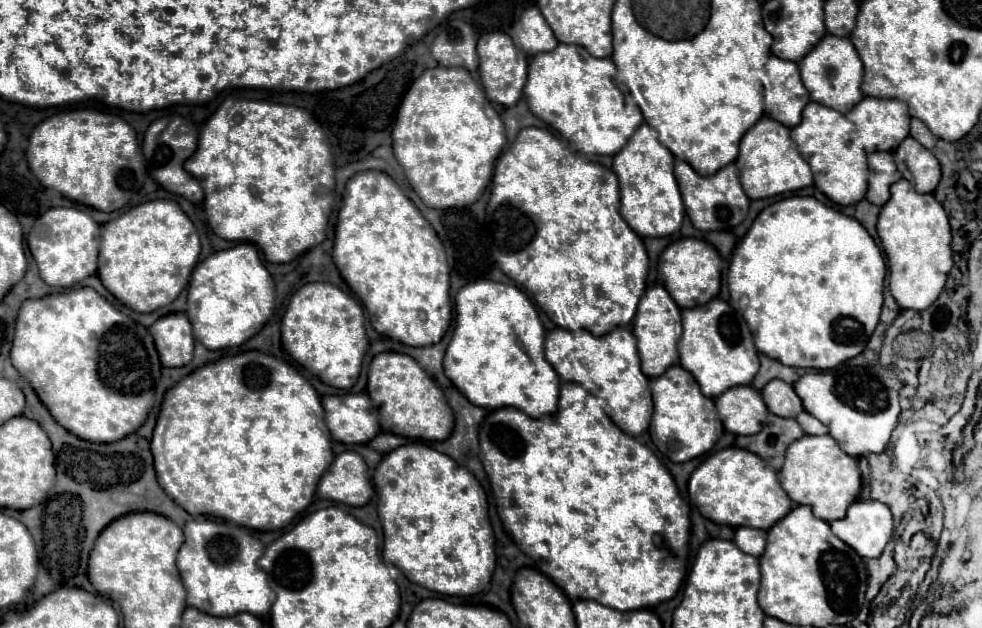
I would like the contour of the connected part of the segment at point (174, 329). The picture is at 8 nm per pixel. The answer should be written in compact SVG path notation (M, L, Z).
M173 312L159 318L149 334L155 340L159 358L164 367L182 367L193 358L191 322L185 312Z

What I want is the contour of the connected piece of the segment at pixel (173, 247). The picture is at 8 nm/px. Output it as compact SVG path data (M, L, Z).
M151 200L145 204L139 204L119 218L107 222L101 228L103 240L99 250L99 270L97 276L101 278L103 286L125 306L133 308L135 312L153 312L157 308L163 308L171 304L179 292L187 286L189 276L197 264L199 258L199 234L189 220L189 216L179 208L173 200Z

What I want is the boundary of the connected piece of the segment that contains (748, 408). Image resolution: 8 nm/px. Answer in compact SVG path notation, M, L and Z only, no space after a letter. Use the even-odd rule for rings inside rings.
M735 386L715 398L717 414L731 434L757 434L769 414L761 392L753 386Z

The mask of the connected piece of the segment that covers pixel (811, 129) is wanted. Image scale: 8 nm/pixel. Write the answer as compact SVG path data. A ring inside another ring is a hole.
M809 102L803 110L803 120L795 128L791 128L791 140L797 144L799 152L809 162L809 166L813 170L815 186L834 204L839 206L857 204L865 196L865 192L867 192L867 154L865 154L865 150L851 148L847 144L849 142L849 122L843 114L839 114L837 110L831 110L823 104Z

